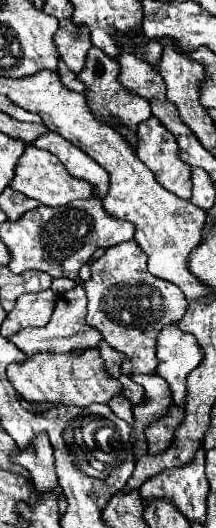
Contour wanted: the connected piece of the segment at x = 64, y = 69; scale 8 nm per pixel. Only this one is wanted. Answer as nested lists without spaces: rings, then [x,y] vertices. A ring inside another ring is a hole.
[[[58,58],[58,76],[60,76],[60,82],[62,86],[66,86],[68,90],[72,92],[78,92],[78,94],[84,94],[86,96],[86,86],[82,86],[82,82],[76,78],[76,74],[62,62],[62,58]]]

